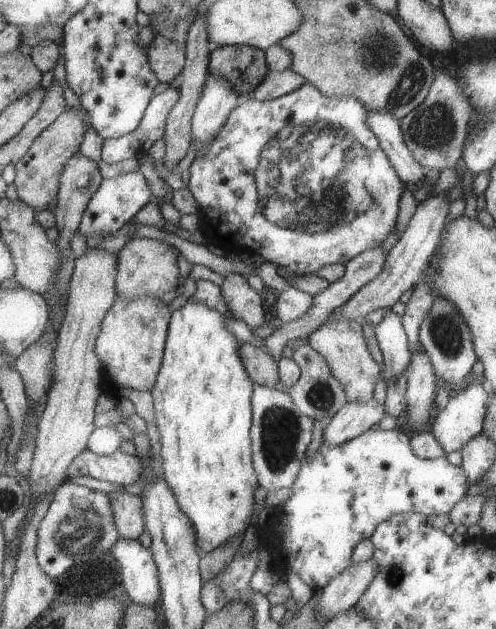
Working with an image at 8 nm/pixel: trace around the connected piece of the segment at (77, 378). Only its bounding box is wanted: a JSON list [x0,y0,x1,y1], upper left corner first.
[30,248,117,499]

